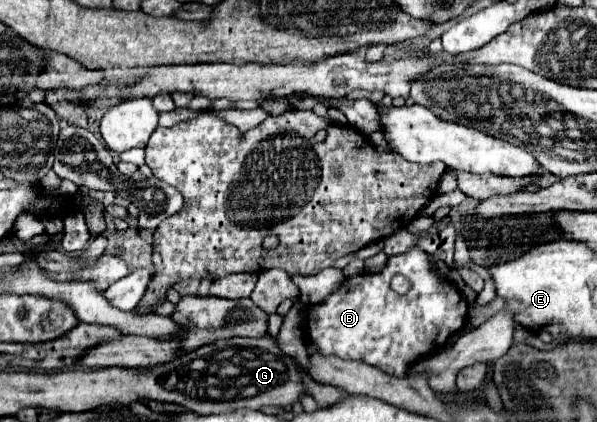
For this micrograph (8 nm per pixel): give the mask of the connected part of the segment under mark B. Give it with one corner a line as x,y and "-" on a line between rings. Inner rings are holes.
412,247
406,253
392,255
388,259
386,267
378,273
360,273
360,275
348,277
322,303
310,305
306,315
308,315
308,321
306,321
308,337
320,355
324,355
324,357
334,355
340,359
364,361
368,365
382,369
384,373
388,373
392,377
406,377
412,363
442,351
448,337
466,323
468,303
450,279
440,279
432,271
428,253
420,247
-
394,275
404,275
406,279
410,279
412,287
406,295
398,295
396,291
392,291
390,281

